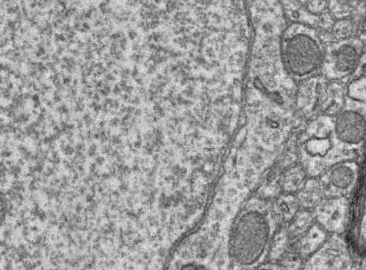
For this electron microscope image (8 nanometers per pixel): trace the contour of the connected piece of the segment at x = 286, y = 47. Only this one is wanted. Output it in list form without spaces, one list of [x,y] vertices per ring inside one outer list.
[[[288,23],[281,38],[281,55],[288,73],[297,83],[320,74],[324,44],[318,37],[318,28],[303,23]]]

